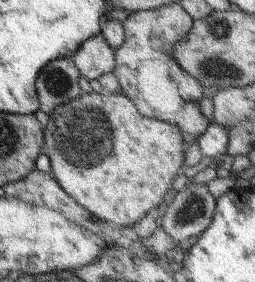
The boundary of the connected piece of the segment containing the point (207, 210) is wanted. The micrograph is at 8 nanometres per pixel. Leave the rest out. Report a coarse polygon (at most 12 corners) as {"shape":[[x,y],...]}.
{"shape":[[188,183],[160,211],[161,228],[178,245],[208,227],[215,199]]}

